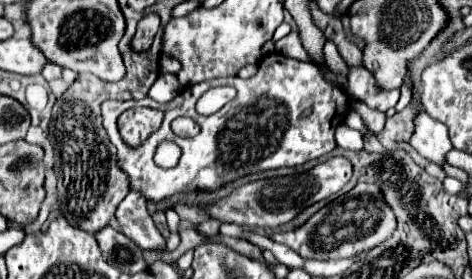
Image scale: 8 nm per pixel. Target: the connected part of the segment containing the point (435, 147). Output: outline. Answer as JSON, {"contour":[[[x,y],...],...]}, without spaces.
{"contour":[[[418,109],[414,117],[414,127],[416,127],[416,137],[410,139],[410,145],[432,163],[436,165],[444,163],[446,161],[444,155],[452,149],[446,125],[434,121],[430,115],[424,113],[424,109]]]}

